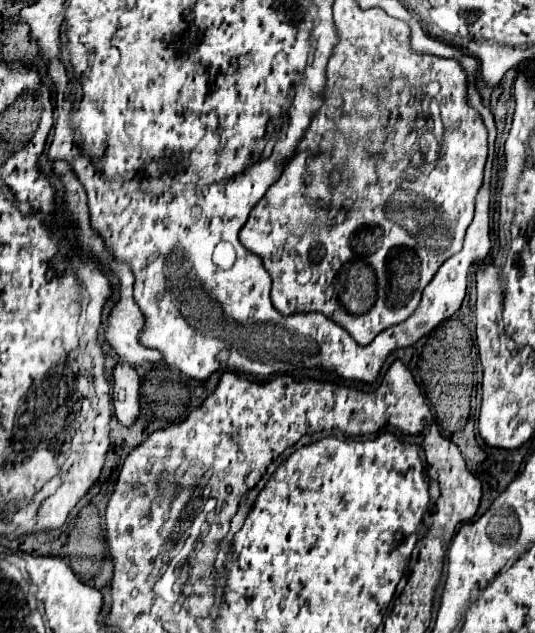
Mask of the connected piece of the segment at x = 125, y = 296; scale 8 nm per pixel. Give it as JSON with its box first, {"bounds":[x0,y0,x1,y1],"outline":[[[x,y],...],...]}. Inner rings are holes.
{"bounds":[104,262,162,366],"outline":[[[112,262],[110,266],[112,274],[118,276],[118,288],[120,288],[120,298],[118,302],[114,304],[110,316],[108,316],[108,322],[106,322],[106,330],[104,330],[104,336],[106,336],[106,342],[112,346],[112,350],[122,358],[122,362],[130,364],[130,366],[138,366],[138,364],[144,364],[144,362],[158,362],[162,358],[162,354],[158,350],[152,350],[152,348],[146,348],[138,342],[138,332],[142,330],[142,312],[138,310],[138,304],[134,302],[132,298],[132,272],[130,268],[126,268],[126,264],[116,264]]]}

